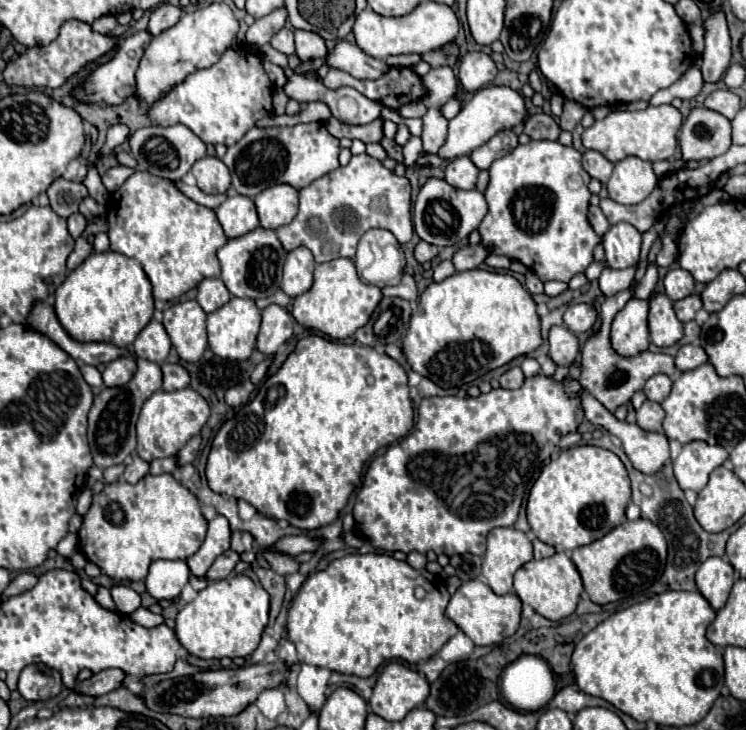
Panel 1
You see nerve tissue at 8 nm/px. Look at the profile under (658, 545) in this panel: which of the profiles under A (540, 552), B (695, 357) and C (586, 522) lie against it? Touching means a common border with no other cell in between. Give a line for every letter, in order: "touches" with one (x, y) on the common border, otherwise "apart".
A: apart
B: apart
C: touches (599, 538)

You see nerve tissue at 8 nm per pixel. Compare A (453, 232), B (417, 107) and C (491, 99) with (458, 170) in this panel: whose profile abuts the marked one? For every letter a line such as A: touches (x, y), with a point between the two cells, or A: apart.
A: touches (455, 186)
B: apart
C: touches (457, 157)

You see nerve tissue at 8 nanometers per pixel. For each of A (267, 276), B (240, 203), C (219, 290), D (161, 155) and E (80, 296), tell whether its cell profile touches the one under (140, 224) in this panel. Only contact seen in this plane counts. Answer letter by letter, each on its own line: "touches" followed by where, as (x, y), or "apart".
A: touches (218, 258)
B: touches (220, 225)
C: touches (208, 278)
D: touches (156, 175)
E: touches (141, 266)

